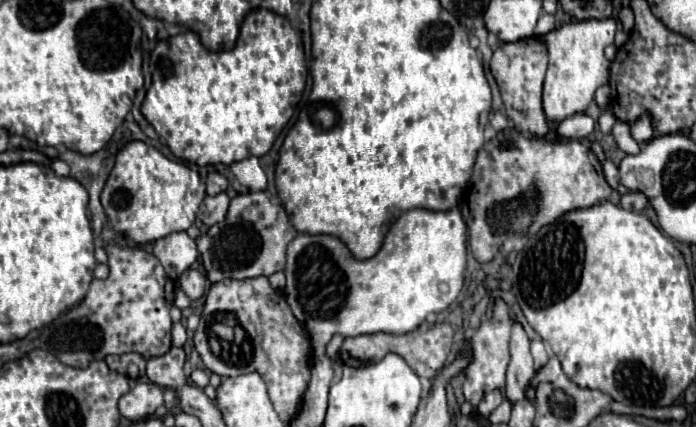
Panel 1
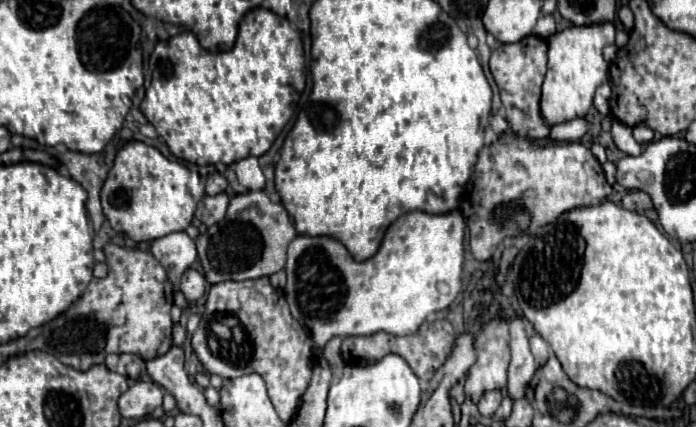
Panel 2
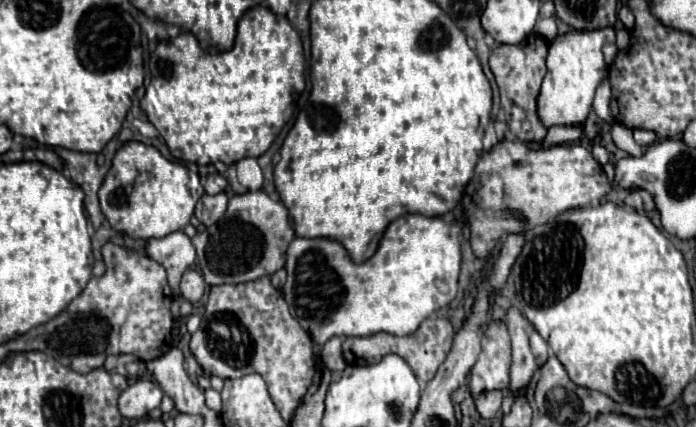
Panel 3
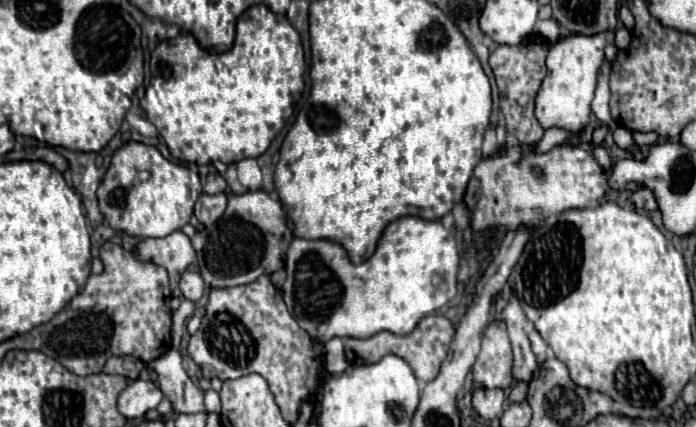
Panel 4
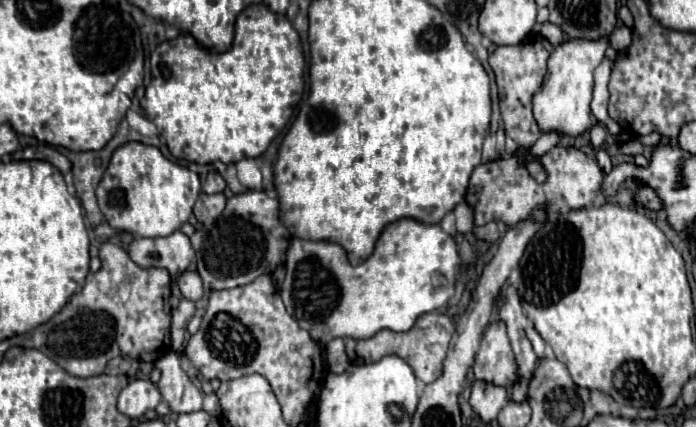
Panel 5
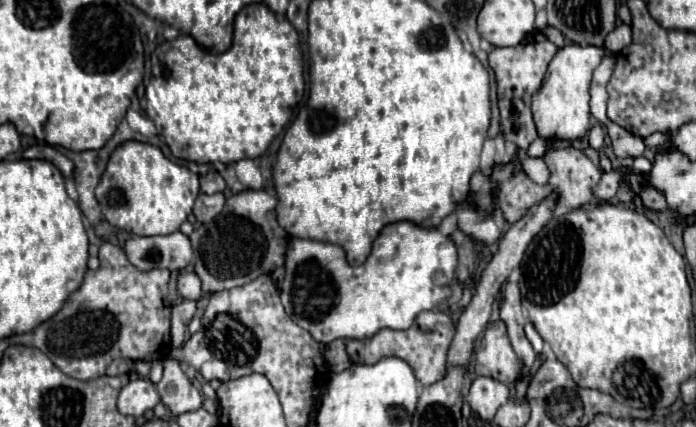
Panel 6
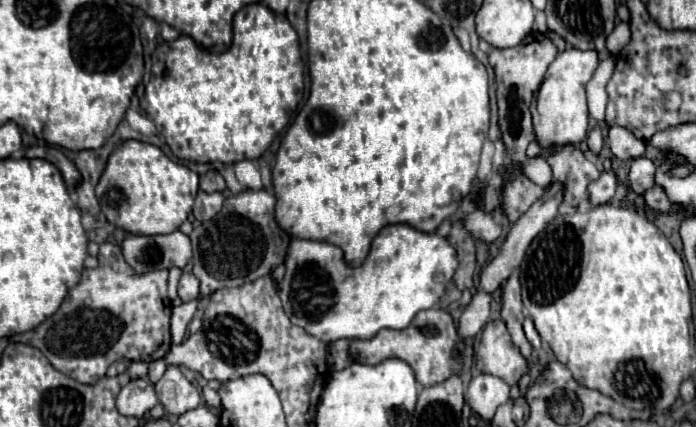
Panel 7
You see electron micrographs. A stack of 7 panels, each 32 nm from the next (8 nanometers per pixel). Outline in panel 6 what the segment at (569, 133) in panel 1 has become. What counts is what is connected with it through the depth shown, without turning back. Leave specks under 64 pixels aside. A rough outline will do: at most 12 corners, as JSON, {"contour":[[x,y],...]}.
{"contour":[[536,138],[528,146],[528,156],[544,156],[550,142]]}

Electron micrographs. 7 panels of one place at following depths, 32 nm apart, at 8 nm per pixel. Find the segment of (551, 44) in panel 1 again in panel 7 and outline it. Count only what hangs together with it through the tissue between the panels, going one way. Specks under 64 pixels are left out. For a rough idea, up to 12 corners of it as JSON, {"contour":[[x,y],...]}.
{"contour":[[568,48],[532,100],[542,152],[588,132],[594,50]]}

